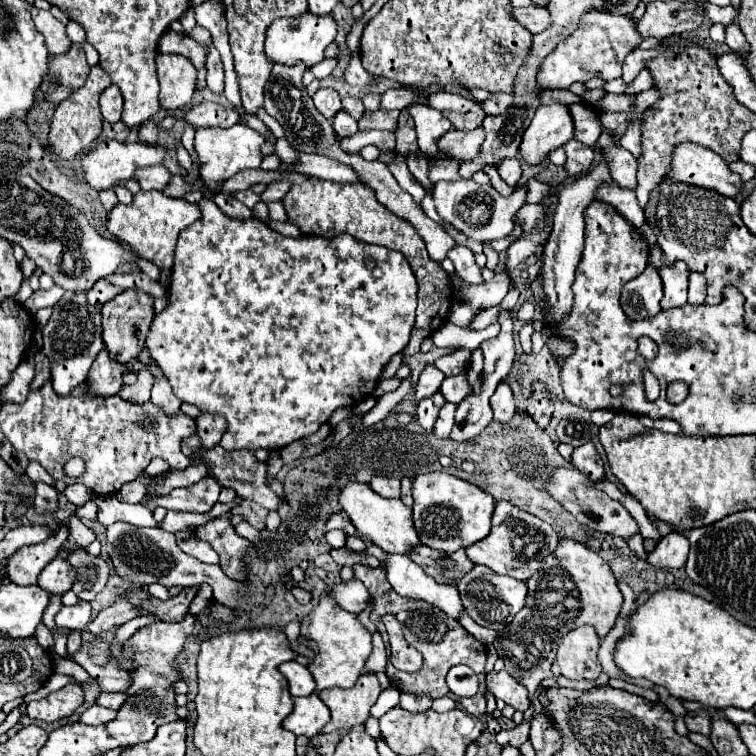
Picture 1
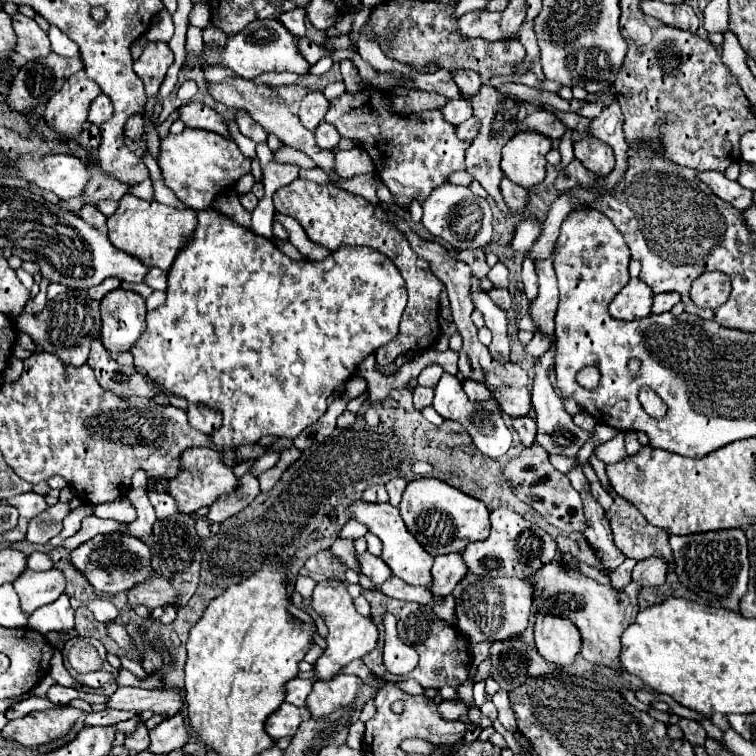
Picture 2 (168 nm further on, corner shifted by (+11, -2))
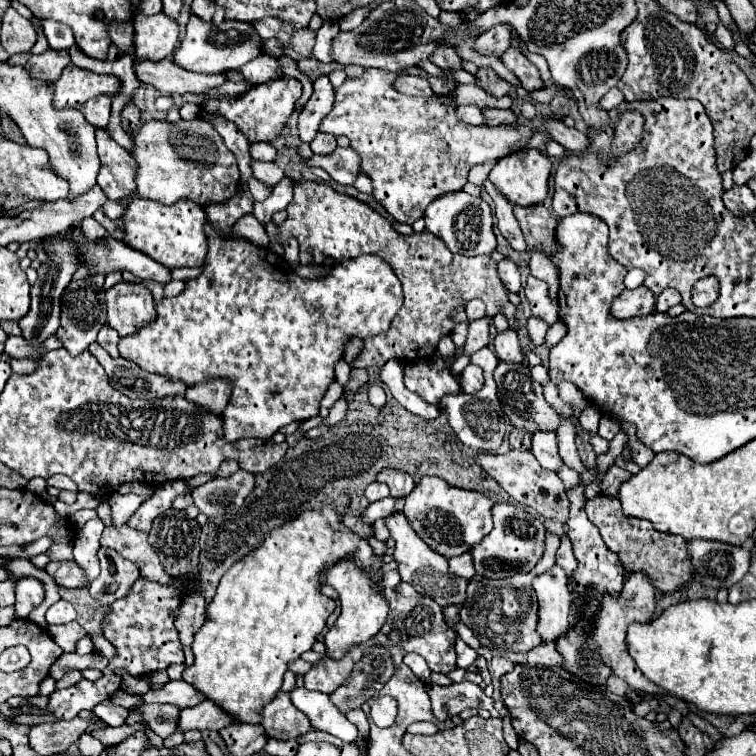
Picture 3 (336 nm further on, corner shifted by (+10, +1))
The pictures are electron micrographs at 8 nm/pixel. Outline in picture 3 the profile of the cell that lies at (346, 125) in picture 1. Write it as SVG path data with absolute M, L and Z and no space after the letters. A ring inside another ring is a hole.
M317 131L315 139L311 141L311 149L313 153L321 153L321 155L327 155L327 153L333 153L337 147L337 139L329 133L323 133L323 131Z

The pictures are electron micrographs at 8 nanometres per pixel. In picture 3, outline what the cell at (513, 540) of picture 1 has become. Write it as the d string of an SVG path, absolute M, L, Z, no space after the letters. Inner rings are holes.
M509 503L493 505L493 529L491 533L471 549L475 571L489 579L507 579L517 573L531 571L545 553L545 527L539 519L533 519L523 507Z

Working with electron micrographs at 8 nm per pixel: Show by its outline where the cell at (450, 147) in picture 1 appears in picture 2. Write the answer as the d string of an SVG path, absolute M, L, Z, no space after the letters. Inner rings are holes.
M474 116L458 126L458 138L462 138L462 140L472 140L476 136L476 132L480 132L480 120L476 120Z

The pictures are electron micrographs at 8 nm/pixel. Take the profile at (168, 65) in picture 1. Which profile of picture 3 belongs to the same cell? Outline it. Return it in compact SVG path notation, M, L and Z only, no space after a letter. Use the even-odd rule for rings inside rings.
M159 15L135 17L135 55L137 61L161 61L173 55L177 47L177 21Z

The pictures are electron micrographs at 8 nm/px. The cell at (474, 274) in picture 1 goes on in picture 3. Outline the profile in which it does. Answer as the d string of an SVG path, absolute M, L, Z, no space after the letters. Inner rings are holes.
M513 329L499 331L495 335L493 345L495 353L497 353L497 357L501 361L508 363L521 363L523 361L523 349L521 349L519 339L517 339L517 333Z

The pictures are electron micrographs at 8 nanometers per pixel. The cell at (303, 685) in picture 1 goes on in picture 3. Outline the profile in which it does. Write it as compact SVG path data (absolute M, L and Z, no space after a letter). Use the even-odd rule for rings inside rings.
M295 687L289 693L289 697L291 697L293 705L309 717L313 729L331 733L345 743L357 741L357 737L359 737L357 727L335 709L335 705L329 701L329 697L325 693L309 691L305 687Z

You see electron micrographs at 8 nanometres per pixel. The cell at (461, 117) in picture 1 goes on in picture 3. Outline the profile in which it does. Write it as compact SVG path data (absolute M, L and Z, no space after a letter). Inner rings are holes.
M463 105L457 107L457 117L469 125L483 125L483 117L481 117L481 109L473 107L473 105Z

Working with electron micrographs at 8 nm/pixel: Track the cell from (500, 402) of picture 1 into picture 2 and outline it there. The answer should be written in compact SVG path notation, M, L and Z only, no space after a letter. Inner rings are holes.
M462 380L462 388L466 392L466 396L474 402L482 402L482 400L488 400L490 398L490 390L486 388L484 382L478 382L478 380Z

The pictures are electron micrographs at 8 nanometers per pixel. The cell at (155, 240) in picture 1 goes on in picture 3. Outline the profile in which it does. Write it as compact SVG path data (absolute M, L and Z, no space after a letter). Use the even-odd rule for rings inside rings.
M135 197L123 213L123 243L149 255L161 265L173 267L201 267L207 255L207 237L203 223L207 221L201 205L189 199L181 199L173 205Z

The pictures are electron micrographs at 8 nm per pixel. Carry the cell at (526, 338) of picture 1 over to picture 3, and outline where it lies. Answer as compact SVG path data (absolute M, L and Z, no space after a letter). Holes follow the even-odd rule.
M555 321L555 323L549 327L549 331L547 331L545 345L551 349L551 347L555 347L563 337L565 337L565 325L563 325L561 321Z

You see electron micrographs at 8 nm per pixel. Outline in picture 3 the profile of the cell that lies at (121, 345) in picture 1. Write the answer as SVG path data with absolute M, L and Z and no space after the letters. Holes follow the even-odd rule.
M117 283L115 287L107 289L107 325L113 327L121 337L135 333L141 325L153 321L155 305L149 289L141 283Z

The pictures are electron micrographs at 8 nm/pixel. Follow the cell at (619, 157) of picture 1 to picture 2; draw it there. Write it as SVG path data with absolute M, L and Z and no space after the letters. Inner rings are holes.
M580 138L574 142L574 158L578 158L594 174L610 174L614 168L614 152L596 138Z

